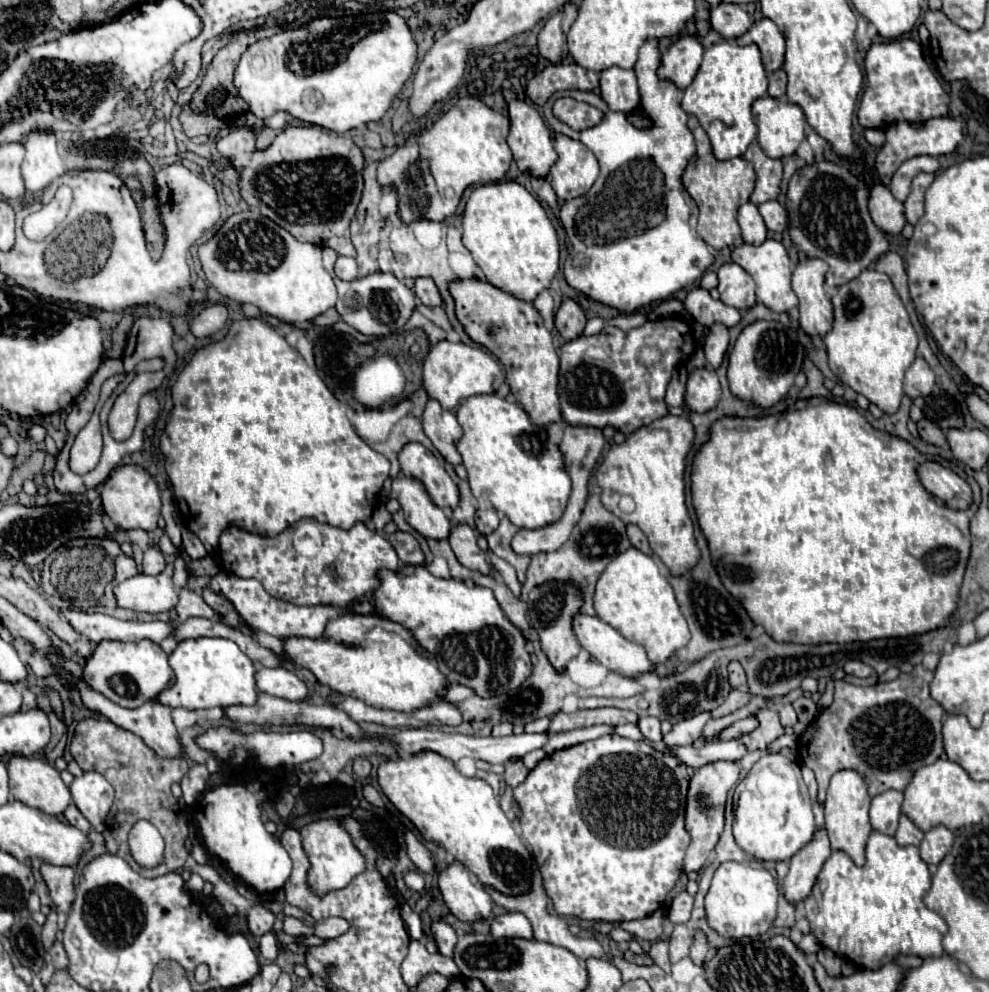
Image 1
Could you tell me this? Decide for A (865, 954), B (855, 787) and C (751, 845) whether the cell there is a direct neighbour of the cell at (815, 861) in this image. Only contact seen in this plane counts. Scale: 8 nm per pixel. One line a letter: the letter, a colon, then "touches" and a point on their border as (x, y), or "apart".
A: touches (817, 876)
B: touches (828, 838)
C: touches (803, 846)

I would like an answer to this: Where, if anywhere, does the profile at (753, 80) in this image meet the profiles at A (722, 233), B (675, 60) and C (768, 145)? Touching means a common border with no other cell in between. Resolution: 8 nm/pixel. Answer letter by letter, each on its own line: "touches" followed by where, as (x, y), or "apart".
A: touches (710, 141)
B: touches (697, 70)
C: touches (753, 115)

